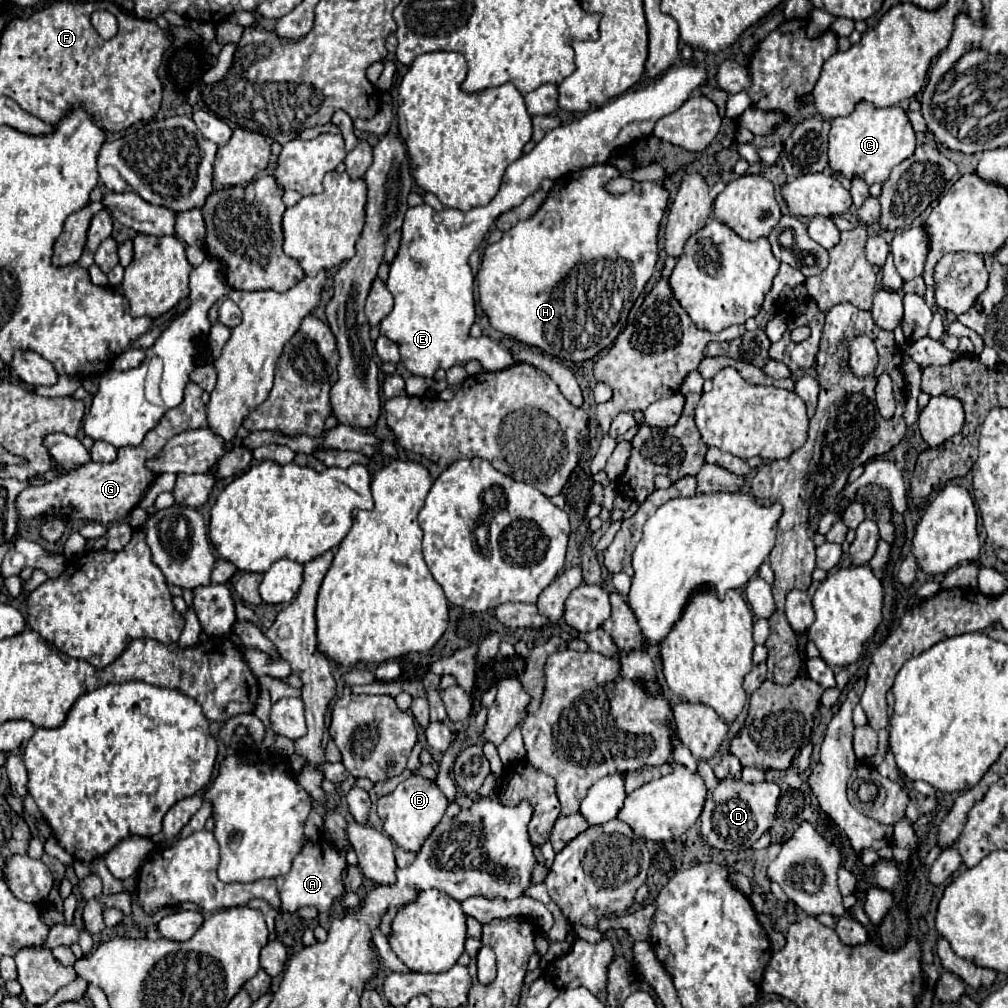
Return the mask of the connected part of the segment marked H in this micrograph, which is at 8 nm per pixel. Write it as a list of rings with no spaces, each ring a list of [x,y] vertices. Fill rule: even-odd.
[[[603,164],[559,178],[535,216],[517,222],[497,244],[485,248],[477,272],[479,302],[495,330],[509,334],[527,346],[537,346],[553,358],[571,362],[589,360],[613,344],[617,334],[625,328],[633,302],[655,272],[657,232],[669,198],[669,192],[657,182],[635,182],[629,192],[613,196],[605,186],[617,176],[619,170],[615,166]],[[525,256],[531,268],[525,268]],[[577,262],[581,262],[581,296],[577,294],[579,286],[571,284],[567,278]]]

